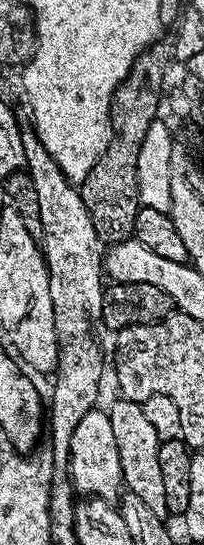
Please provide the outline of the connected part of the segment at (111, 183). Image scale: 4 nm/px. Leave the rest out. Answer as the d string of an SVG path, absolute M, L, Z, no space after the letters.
M157 38L134 61L128 76L116 86L112 94L109 113L112 117L106 149L89 169L79 186L80 195L91 215L95 230L108 243L129 239L134 233L134 221L139 211L137 197L138 153L142 149L142 137L146 129L158 118L160 94L164 91L164 74L168 62L174 59L174 43L171 38Z

